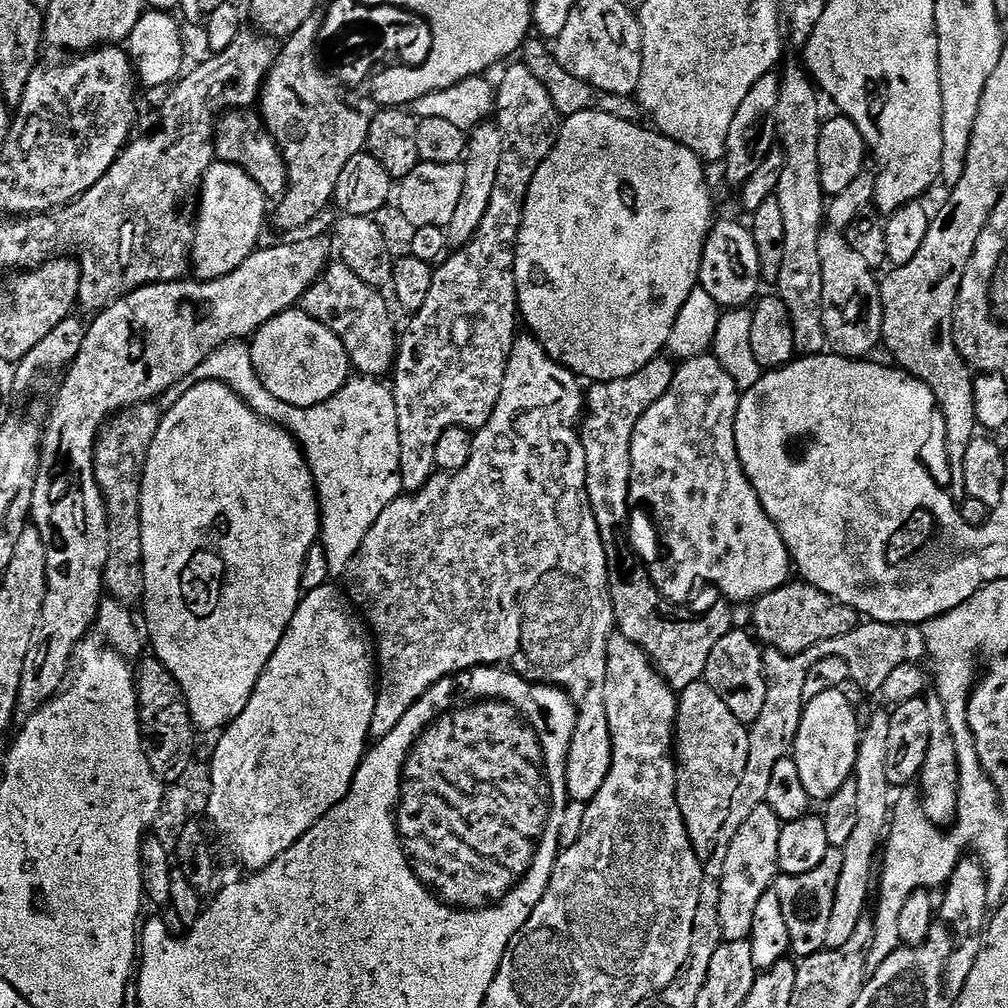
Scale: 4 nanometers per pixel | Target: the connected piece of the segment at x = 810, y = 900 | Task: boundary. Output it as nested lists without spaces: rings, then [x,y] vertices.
[[[828,855],[814,870],[797,876],[784,876],[784,885],[780,888],[778,909],[785,919],[786,930],[793,953],[800,952],[801,957],[819,952],[829,943],[826,930],[834,907],[836,883],[839,880],[841,861],[835,855]]]

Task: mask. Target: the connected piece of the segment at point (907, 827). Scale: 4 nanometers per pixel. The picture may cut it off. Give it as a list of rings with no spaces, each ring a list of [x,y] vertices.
[[[900,804],[896,808],[895,805],[892,820],[893,818],[894,822],[889,823],[882,850],[884,860],[874,916],[888,914],[877,906],[884,906],[883,898],[886,898],[886,894],[890,894],[890,900],[896,904],[894,914],[900,917],[908,900],[918,891],[928,890],[924,888],[934,888],[936,886],[943,887],[951,879],[956,865],[956,857],[954,858],[950,852],[952,846],[941,833],[943,832],[941,827],[927,819],[927,816],[919,812],[917,807],[914,809],[910,804]]]

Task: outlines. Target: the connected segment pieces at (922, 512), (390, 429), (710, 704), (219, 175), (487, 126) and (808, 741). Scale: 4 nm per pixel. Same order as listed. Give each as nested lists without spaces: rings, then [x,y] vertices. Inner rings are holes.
[[[808,354],[804,356],[805,360],[796,358],[783,368],[765,371],[760,380],[741,395],[736,423],[733,426],[740,465],[752,484],[752,489],[758,494],[766,514],[776,523],[784,545],[788,548],[788,554],[794,561],[795,571],[801,572],[804,575],[801,577],[807,583],[830,594],[838,602],[850,606],[869,621],[897,626],[922,626],[925,621],[932,620],[935,616],[943,616],[951,608],[957,608],[959,604],[967,601],[964,596],[960,596],[960,588],[968,588],[968,584],[972,584],[972,572],[976,572],[976,576],[993,576],[996,579],[996,568],[984,568],[984,572],[980,572],[980,568],[968,568],[968,564],[964,564],[964,568],[940,568],[940,564],[932,560],[932,572],[928,572],[928,564],[924,564],[924,540],[928,540],[924,523],[929,516],[944,524],[944,528],[952,528],[952,532],[944,532],[944,528],[932,528],[932,548],[936,548],[936,540],[940,540],[940,536],[944,536],[944,544],[948,544],[948,536],[952,536],[952,540],[956,540],[956,536],[962,536],[960,540],[956,540],[956,548],[972,548],[972,544],[980,544],[980,536],[976,536],[975,526],[965,527],[955,515],[944,513],[944,503],[952,508],[957,505],[958,500],[957,497],[952,497],[952,492],[948,489],[952,480],[948,477],[948,452],[944,449],[945,429],[935,428],[932,424],[932,411],[935,413],[938,408],[936,395],[928,384],[899,366],[887,368],[884,364],[871,364],[871,359],[868,358],[816,355]]]
[[[352,378],[321,404],[309,408],[290,408],[279,400],[278,410],[272,412],[280,412],[280,425],[292,433],[308,461],[320,505],[318,540],[325,550],[326,562],[333,569],[343,570],[362,546],[372,528],[372,521],[378,519],[382,510],[386,510],[386,506],[402,492],[398,413],[391,387],[376,378]]]
[[[697,682],[686,686],[679,693],[674,741],[677,805],[681,808],[686,830],[689,831],[689,840],[693,843],[697,858],[703,862],[714,854],[718,834],[730,811],[730,802],[733,801],[739,780],[743,778],[743,771],[746,770],[747,750],[750,748],[748,731],[742,721],[730,714],[730,706],[726,706],[726,702],[718,698],[718,694],[709,684]]]
[[[216,162],[202,177],[199,198],[200,217],[194,220],[196,237],[190,240],[190,264],[201,281],[217,280],[233,272],[251,252],[257,251],[266,197],[244,168]]]
[[[482,123],[467,133],[467,149],[464,157],[468,157],[462,160],[464,174],[461,197],[458,199],[453,218],[450,219],[448,225],[442,228],[449,249],[464,248],[474,238],[479,223],[482,222],[487,207],[490,206],[490,198],[497,185],[498,166],[504,154],[500,131],[495,123]]]
[[[840,688],[817,691],[817,696],[807,701],[801,714],[794,743],[794,759],[798,777],[812,802],[826,802],[847,780],[853,779],[858,758],[862,724],[856,721],[856,712],[848,696]]]

